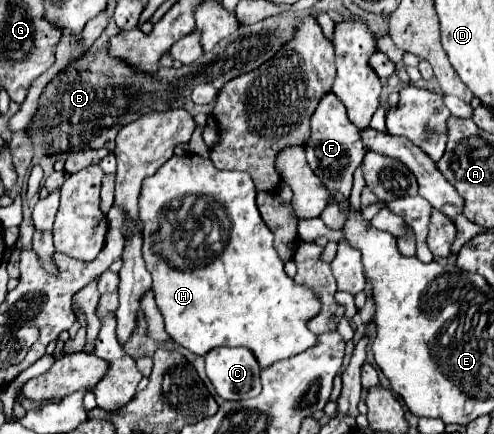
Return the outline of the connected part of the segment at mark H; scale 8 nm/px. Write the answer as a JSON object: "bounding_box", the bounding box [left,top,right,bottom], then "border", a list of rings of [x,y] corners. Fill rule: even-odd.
{"bounding_box":[140,153,322,369],"border":[[[194,153],[174,155],[142,183],[140,221],[144,225],[142,253],[154,279],[156,307],[164,317],[168,335],[180,347],[196,355],[206,355],[216,347],[248,347],[260,367],[266,369],[318,343],[318,337],[308,329],[308,321],[322,309],[320,297],[314,289],[296,283],[284,273],[284,263],[272,245],[274,235],[266,229],[258,213],[256,189],[248,173],[220,171],[210,159]],[[200,193],[206,193],[206,197],[184,199],[186,195]],[[188,237],[206,237],[206,243],[204,239],[190,243]]]}

